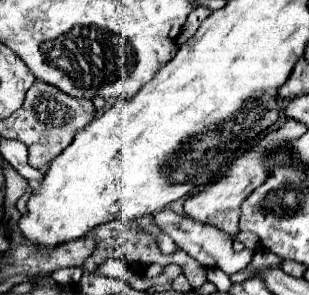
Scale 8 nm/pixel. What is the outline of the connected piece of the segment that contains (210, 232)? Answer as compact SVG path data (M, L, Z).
M164 208L160 210L158 214L154 214L154 224L158 224L176 244L180 250L184 250L186 254L190 254L194 260L198 260L202 266L206 268L220 268L224 270L226 274L234 274L234 272L240 272L242 268L248 266L248 262L252 260L254 252L252 250L242 250L242 252L234 252L232 250L232 240L216 226L212 224L204 224L204 222L198 222L198 220L192 220L188 216L180 216L176 214L174 210L170 208Z

